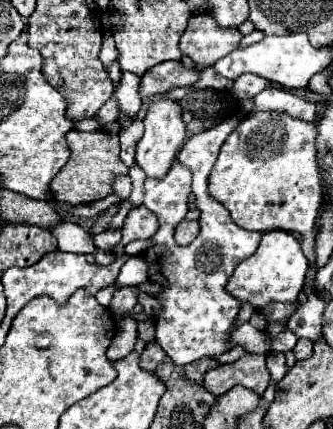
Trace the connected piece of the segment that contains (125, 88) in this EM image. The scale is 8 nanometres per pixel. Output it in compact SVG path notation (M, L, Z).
M124 73L122 81L114 93L118 105L120 105L120 125L128 127L130 121L126 117L134 117L142 107L142 95L140 95L140 77L132 73Z

